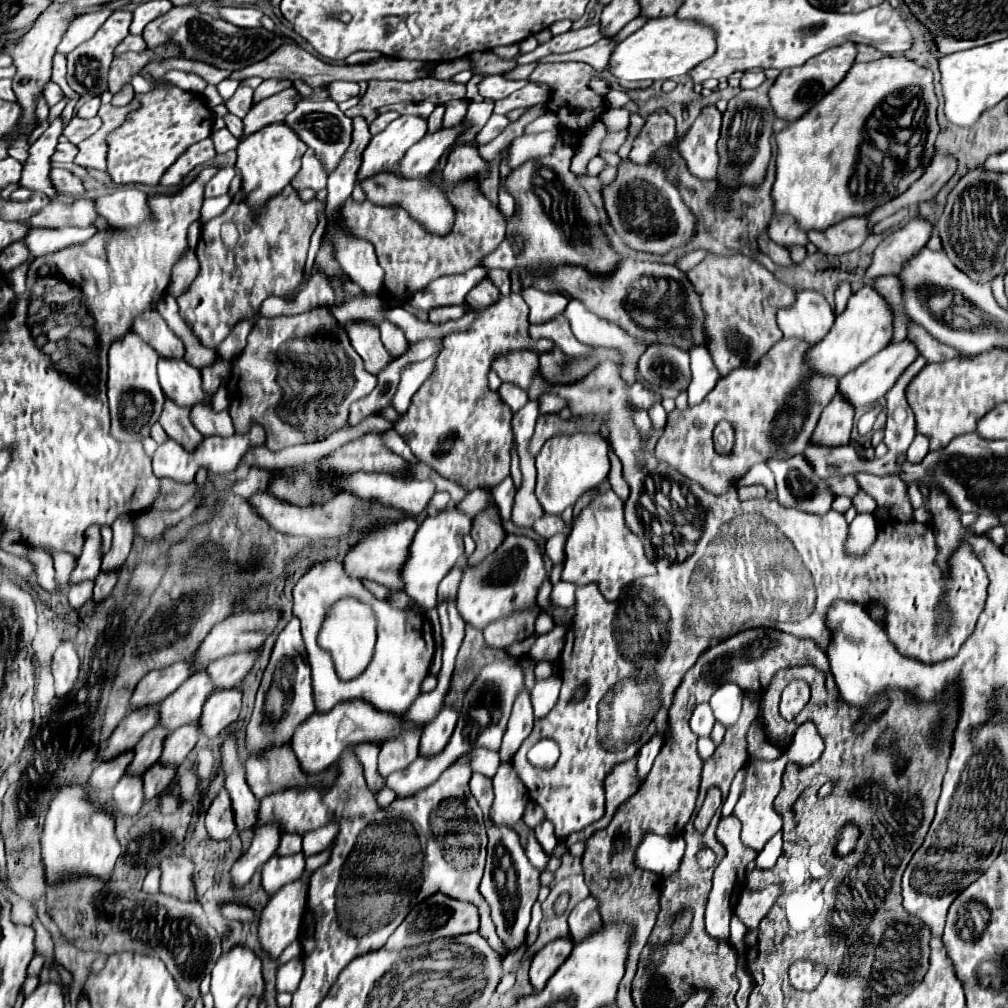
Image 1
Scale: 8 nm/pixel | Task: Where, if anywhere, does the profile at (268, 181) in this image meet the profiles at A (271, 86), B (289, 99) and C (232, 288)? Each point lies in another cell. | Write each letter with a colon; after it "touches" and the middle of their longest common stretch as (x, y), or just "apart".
A: apart
B: touches (261, 128)
C: touches (267, 203)

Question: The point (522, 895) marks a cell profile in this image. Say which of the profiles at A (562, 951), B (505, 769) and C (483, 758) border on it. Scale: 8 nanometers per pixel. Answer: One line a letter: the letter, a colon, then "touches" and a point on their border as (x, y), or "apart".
A: apart
B: touches (491, 808)
C: touches (481, 773)

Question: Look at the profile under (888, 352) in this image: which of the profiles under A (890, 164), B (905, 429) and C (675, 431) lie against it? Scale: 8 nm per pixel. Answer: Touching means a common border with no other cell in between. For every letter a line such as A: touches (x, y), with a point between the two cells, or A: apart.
A: apart
B: touches (899, 376)
C: touches (843, 397)

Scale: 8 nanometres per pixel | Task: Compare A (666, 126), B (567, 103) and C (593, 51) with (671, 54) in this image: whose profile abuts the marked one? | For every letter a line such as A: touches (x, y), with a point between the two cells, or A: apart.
A: apart
B: touches (612, 75)
C: touches (609, 56)

